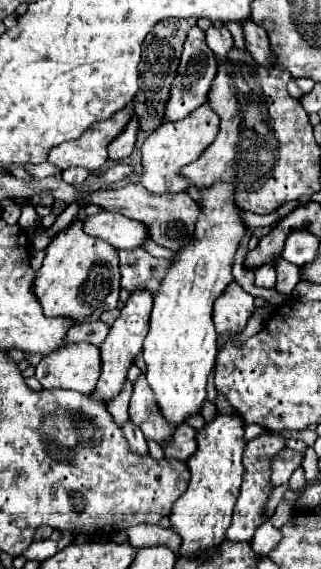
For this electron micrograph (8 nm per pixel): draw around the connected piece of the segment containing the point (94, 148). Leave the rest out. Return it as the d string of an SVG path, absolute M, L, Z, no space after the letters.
M123 107L111 119L95 123L79 139L65 141L51 149L49 163L61 171L67 167L87 167L89 171L99 169L107 161L107 145L127 127L131 121L131 109Z

